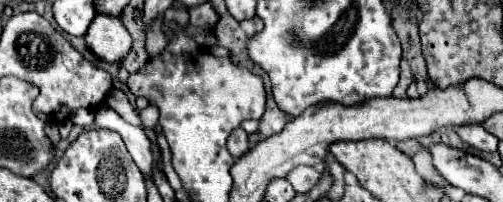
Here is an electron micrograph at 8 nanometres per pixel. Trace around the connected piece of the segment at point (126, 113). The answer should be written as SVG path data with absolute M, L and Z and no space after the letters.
M120 88L110 92L110 96L106 98L106 104L108 104L112 110L116 110L126 122L130 122L130 124L134 124L134 126L142 126L142 122L136 122L136 116L138 116L138 114L134 112L134 108L132 108L128 96L126 96Z

